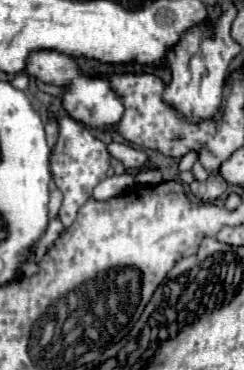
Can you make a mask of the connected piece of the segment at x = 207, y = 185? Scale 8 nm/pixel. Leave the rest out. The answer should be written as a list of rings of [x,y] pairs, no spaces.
[[[210,175],[206,181],[194,181],[190,189],[192,195],[198,197],[200,201],[214,201],[228,189],[228,183],[220,179],[220,175]]]

